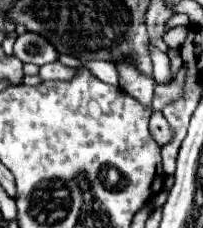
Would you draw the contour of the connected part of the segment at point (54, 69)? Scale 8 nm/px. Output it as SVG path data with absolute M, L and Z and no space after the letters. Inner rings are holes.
M59 61L49 63L49 65L43 65L43 67L39 69L39 77L41 77L43 81L49 81L49 79L71 81L75 75L77 75L77 69L69 69L69 67L65 67L65 65L61 65Z

